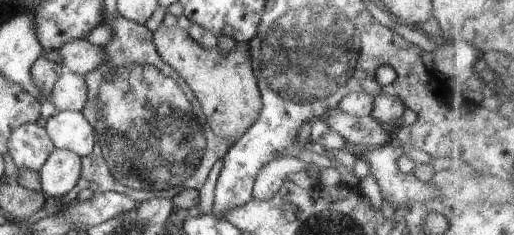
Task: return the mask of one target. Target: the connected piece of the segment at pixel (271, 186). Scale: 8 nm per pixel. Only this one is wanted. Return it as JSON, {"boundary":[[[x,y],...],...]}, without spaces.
{"boundary":[[[279,157],[266,164],[256,176],[252,185],[252,198],[269,200],[281,188],[285,177],[293,172],[307,170],[310,164],[294,157]]]}

